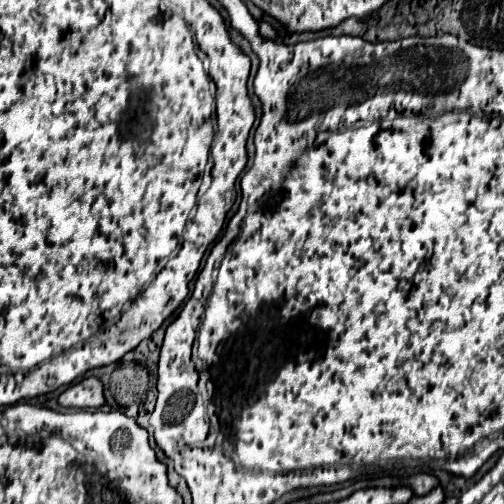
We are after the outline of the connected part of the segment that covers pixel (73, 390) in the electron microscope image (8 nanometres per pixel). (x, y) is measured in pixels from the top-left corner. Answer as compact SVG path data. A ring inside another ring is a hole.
M88 377L88 379L78 381L60 393L58 403L62 407L76 407L76 409L102 407L104 405L102 381L98 377Z

